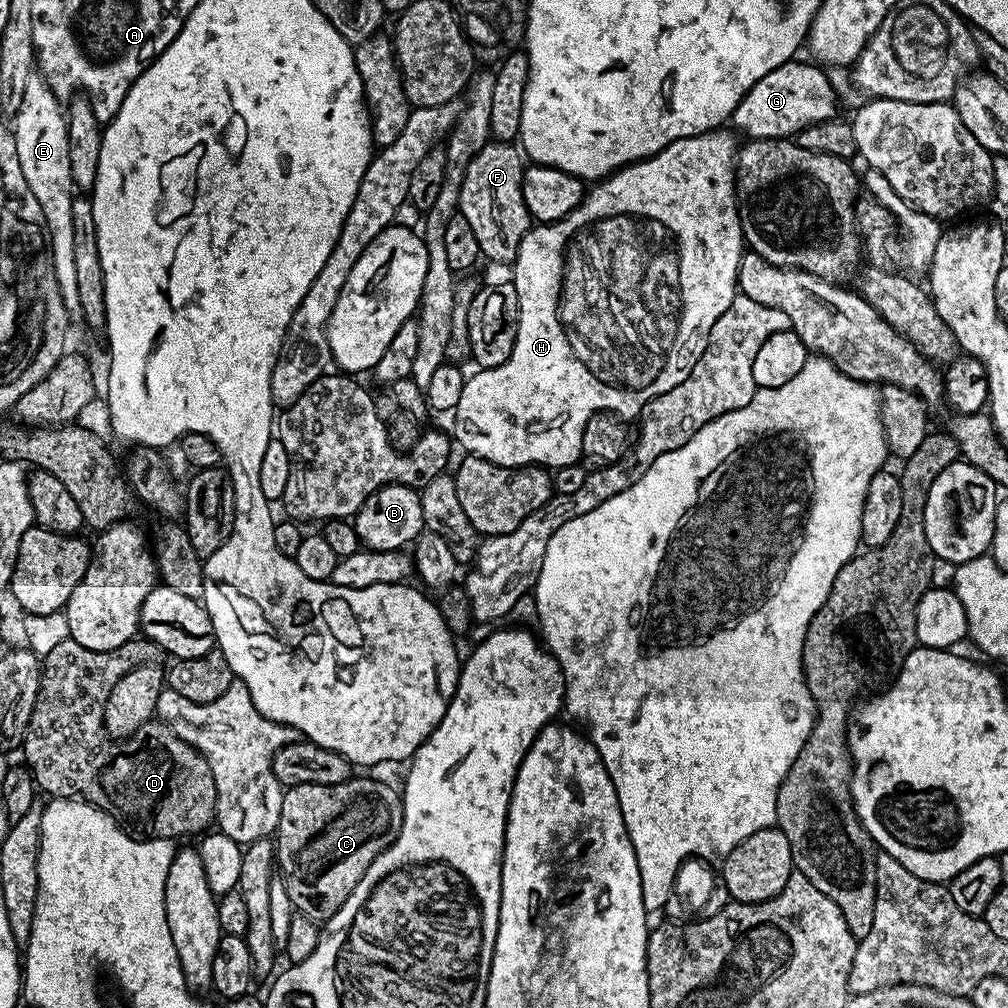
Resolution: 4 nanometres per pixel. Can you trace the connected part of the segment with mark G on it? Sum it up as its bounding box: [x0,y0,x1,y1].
[730,59,837,140]

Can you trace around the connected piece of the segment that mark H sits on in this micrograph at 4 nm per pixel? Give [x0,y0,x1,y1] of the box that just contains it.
[454,130,746,470]

